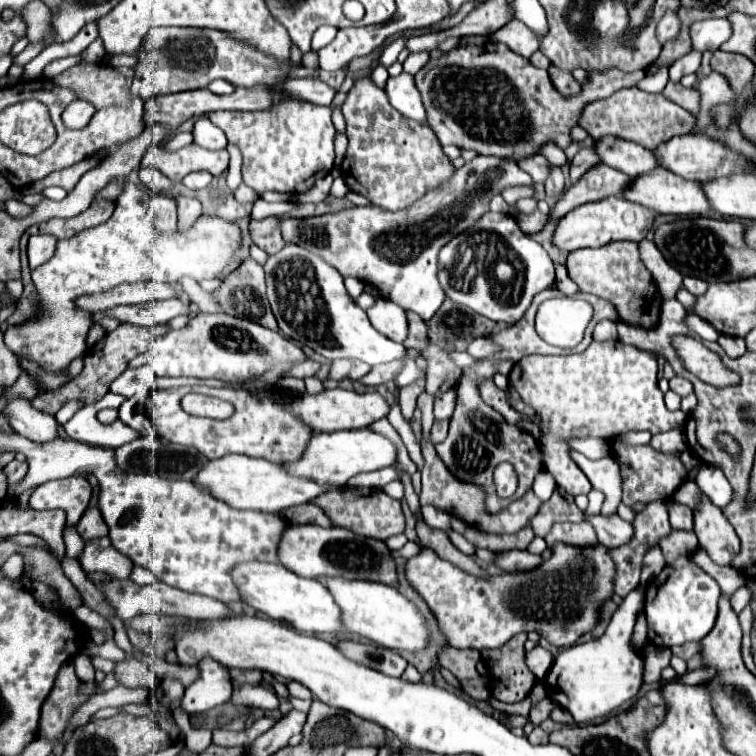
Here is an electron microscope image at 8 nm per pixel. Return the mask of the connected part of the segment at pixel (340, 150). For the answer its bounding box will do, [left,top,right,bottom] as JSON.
[335,133,348,167]

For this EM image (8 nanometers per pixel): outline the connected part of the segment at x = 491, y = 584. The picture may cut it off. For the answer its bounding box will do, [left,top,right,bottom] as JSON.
[406,541,614,649]

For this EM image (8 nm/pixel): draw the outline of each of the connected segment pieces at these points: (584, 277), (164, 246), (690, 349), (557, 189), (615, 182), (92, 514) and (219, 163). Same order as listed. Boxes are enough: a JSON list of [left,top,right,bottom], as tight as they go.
[[566,241,662,329],[4,177,242,371],[674,337,738,387],[546,167,564,195],[548,167,632,221],[76,507,108,539],[142,145,230,183]]

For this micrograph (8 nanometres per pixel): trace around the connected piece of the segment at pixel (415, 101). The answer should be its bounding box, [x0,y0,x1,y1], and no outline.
[386,73,426,125]

